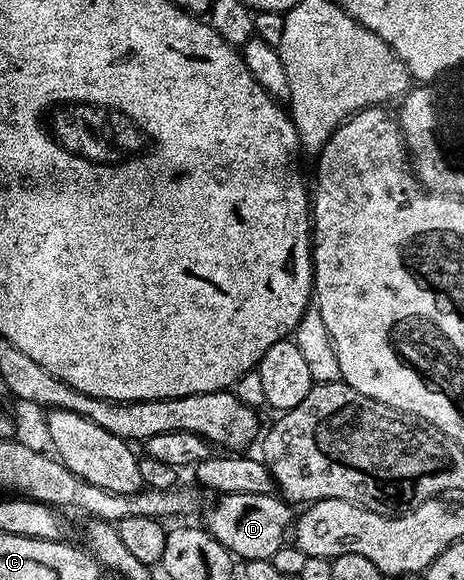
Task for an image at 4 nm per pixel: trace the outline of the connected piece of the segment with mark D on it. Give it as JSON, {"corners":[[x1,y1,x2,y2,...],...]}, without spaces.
{"corners":[[230,494,220,496,217,504,205,514,203,527,233,557,241,561,270,560,278,550,285,547,287,538,294,528,294,508,289,501,276,494]]}

